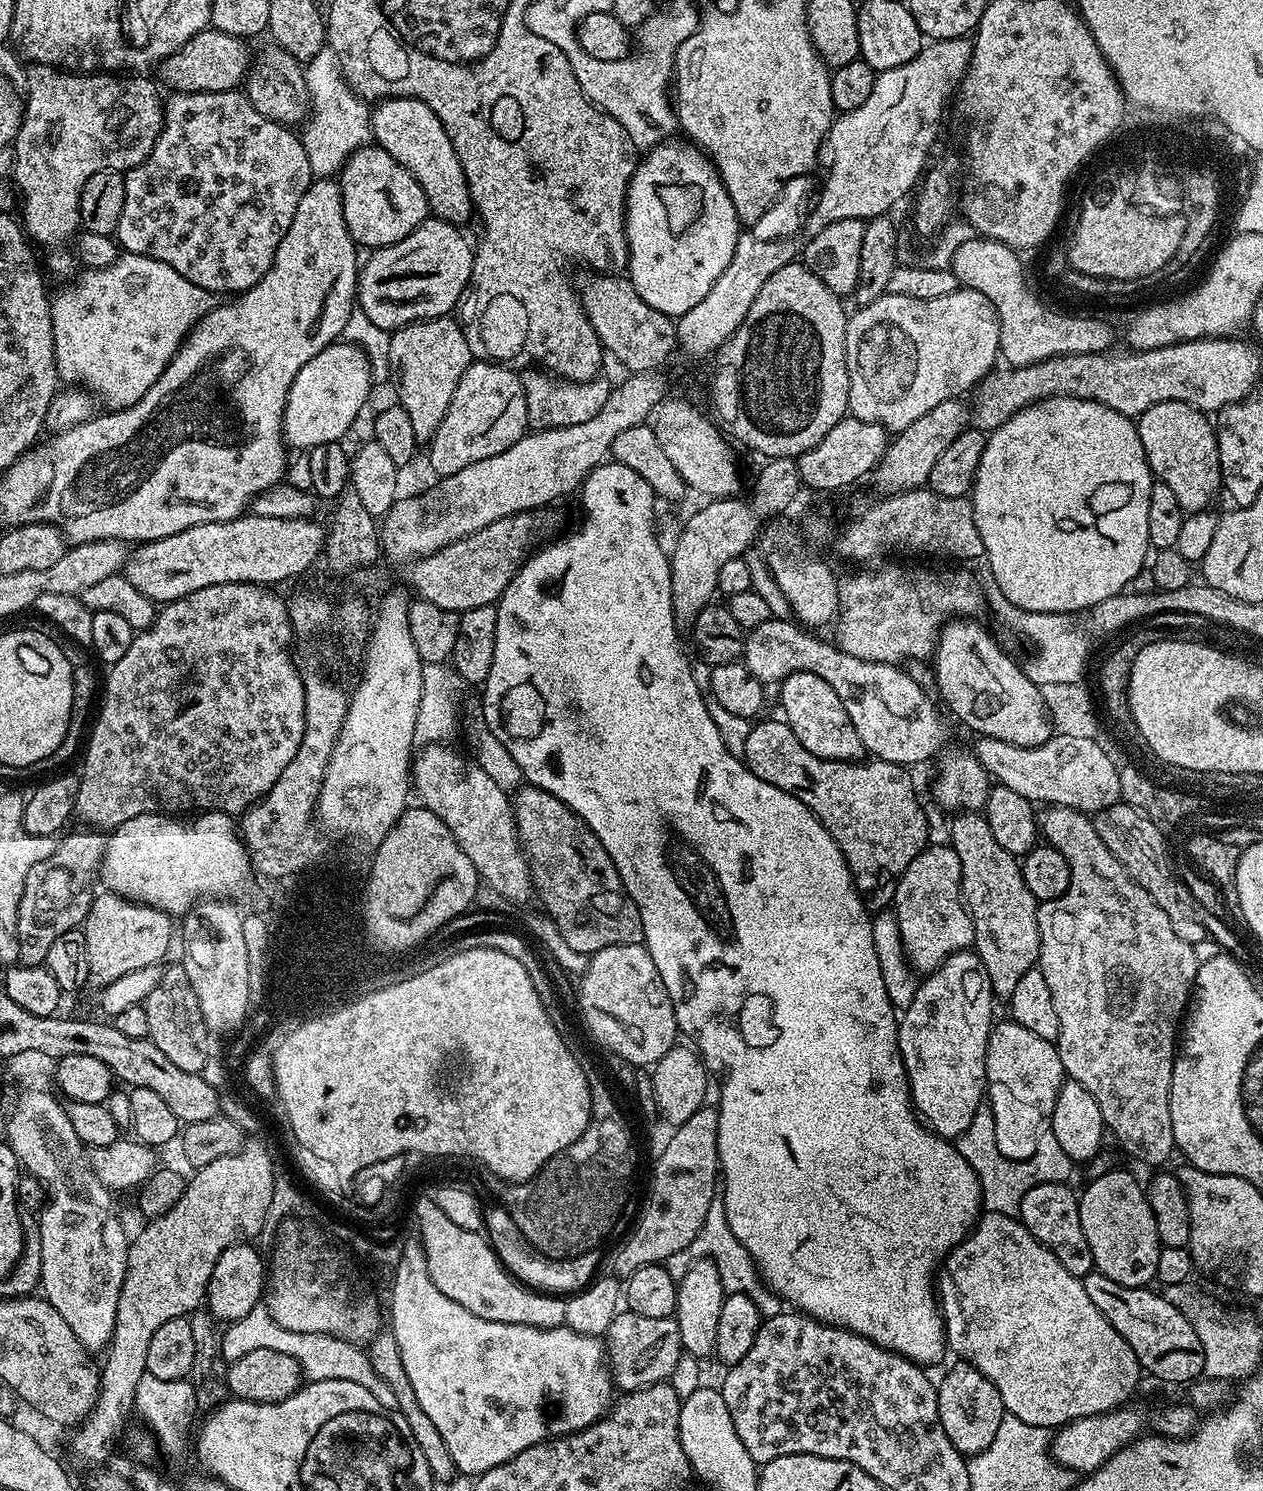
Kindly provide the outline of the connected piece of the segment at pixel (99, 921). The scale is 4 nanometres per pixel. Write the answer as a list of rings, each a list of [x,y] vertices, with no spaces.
[[[104,890],[101,893],[93,899],[82,925],[86,955],[90,961],[88,983],[96,990],[114,982],[114,978],[122,978],[122,974],[130,970],[142,970],[142,966],[163,961],[172,944],[174,924],[173,917],[149,904],[137,904],[116,892]]]

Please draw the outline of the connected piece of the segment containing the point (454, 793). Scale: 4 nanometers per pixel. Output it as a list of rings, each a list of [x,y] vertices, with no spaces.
[[[428,744],[415,753],[410,773],[415,795],[416,792],[420,795],[419,803],[423,807],[446,822],[458,846],[462,846],[462,854],[474,862],[474,870],[481,881],[498,893],[501,901],[524,904],[533,899],[534,885],[528,857],[516,835],[516,815],[512,813],[509,793],[499,788],[475,760],[448,747],[452,746]]]

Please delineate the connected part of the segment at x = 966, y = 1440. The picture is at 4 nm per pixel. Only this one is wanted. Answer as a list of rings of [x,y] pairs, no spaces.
[[[956,1362],[956,1365],[938,1380],[936,1389],[938,1398],[938,1418],[942,1422],[942,1430],[946,1430],[946,1438],[950,1438],[952,1445],[966,1458],[978,1455],[990,1442],[994,1442],[994,1433],[997,1432],[1002,1418],[1006,1415],[1002,1394],[972,1364]]]

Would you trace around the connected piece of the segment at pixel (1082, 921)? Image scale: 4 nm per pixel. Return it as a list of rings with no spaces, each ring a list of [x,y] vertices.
[[[1059,806],[1049,807],[1045,812],[1048,813],[1045,816],[1043,813],[1038,820],[1039,831],[1047,843],[1060,851],[1062,858],[1066,858],[1070,866],[1070,886],[1066,894],[1053,900],[1043,901],[1036,910],[1040,935],[1038,967],[1042,978],[1046,978],[1046,986],[1050,986],[1050,998],[1054,998],[1054,1010],[1058,1013],[1058,1038],[1054,1043],[1064,1067],[1065,1077],[1086,1086],[1086,1090],[1094,1094],[1094,1102],[1098,1102],[1098,1110],[1102,1110],[1104,1127],[1114,1131],[1120,1148],[1123,1147],[1132,1157],[1146,1164],[1165,1165],[1162,1163],[1176,1150],[1173,1127],[1170,1126],[1170,1082],[1178,1055],[1178,1033],[1181,1031],[1182,1021],[1185,1019],[1186,1009],[1191,1001],[1196,982],[1197,949],[1182,938],[1178,938],[1178,934],[1174,934],[1174,926],[1170,926],[1170,918],[1166,918],[1162,906],[1158,906],[1158,902],[1154,902],[1154,898],[1150,898],[1150,894],[1146,894],[1146,890],[1142,890],[1142,886],[1138,886],[1138,882],[1130,878],[1122,862],[1118,862],[1118,858],[1110,854],[1106,842],[1098,838],[1095,823],[1085,813]]]

